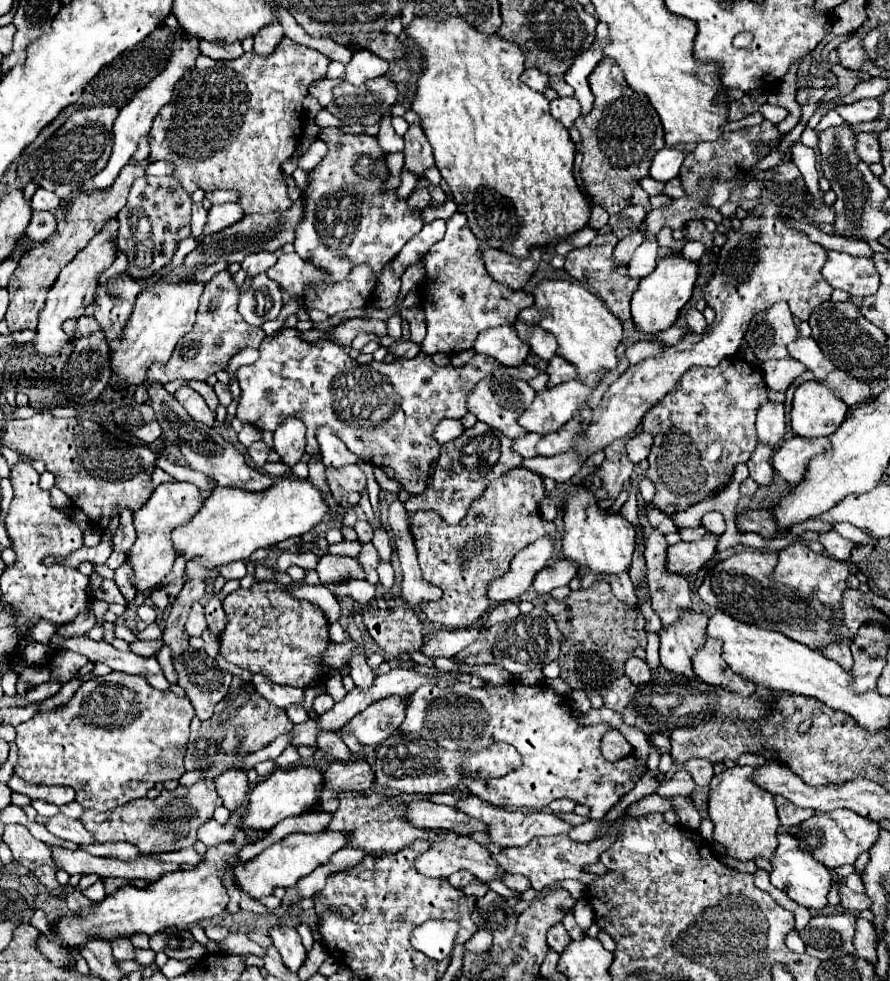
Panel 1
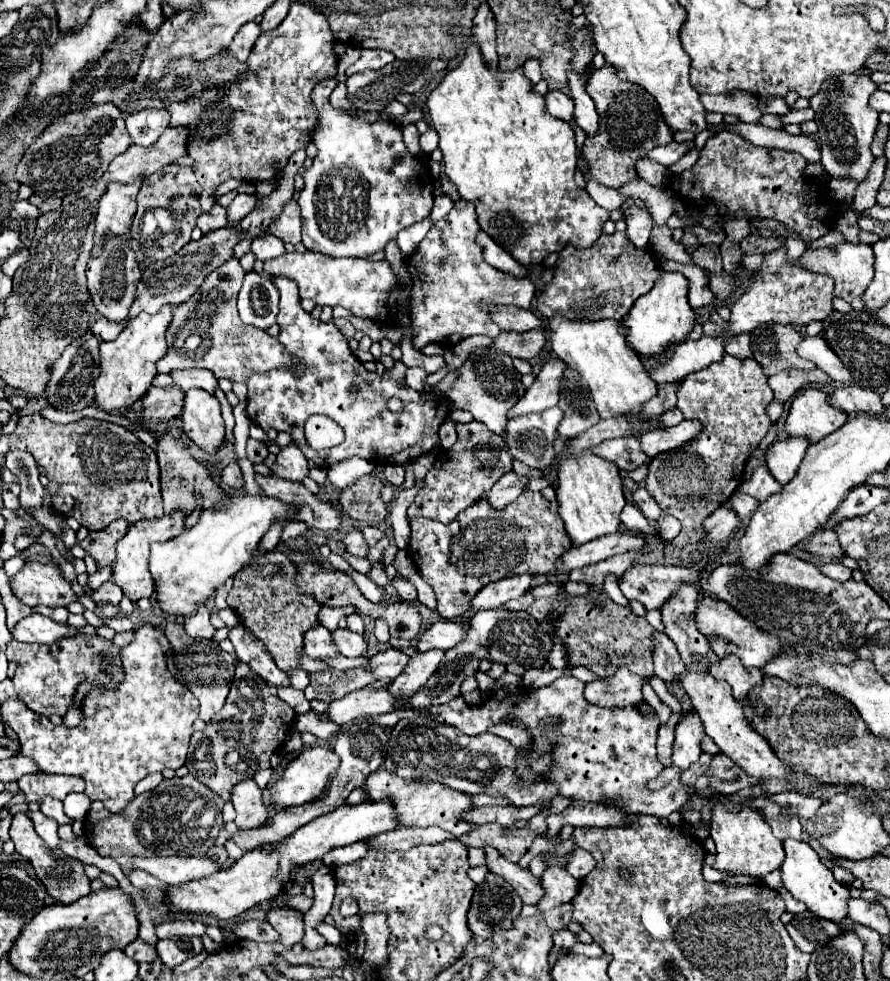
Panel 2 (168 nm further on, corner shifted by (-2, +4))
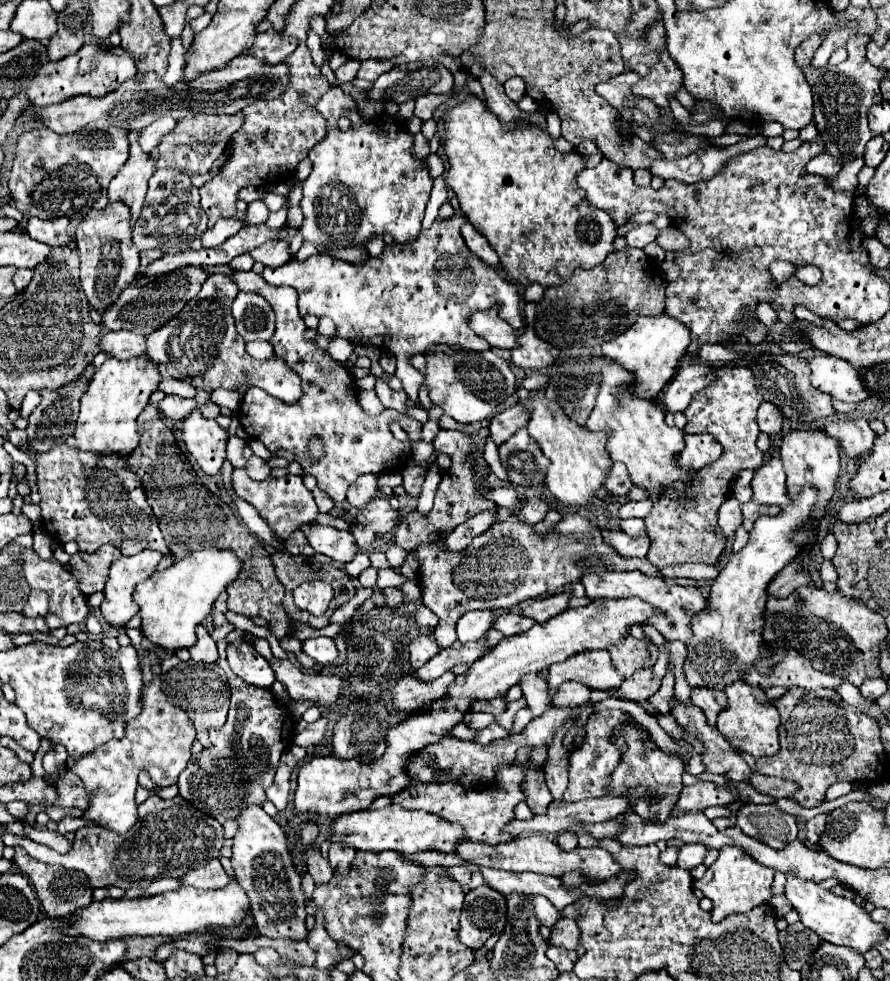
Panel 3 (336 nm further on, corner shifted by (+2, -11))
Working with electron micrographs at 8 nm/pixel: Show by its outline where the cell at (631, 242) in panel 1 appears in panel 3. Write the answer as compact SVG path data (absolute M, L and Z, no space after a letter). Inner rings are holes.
M640 224L632 230L628 230L628 234L624 236L628 246L634 246L634 248L644 248L648 246L650 242L654 242L658 236L658 230L652 226L652 224Z

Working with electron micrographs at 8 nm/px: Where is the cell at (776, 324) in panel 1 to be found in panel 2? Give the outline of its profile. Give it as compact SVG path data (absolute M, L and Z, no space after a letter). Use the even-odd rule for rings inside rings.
M768 323L752 331L750 337L754 359L762 365L766 375L774 375L776 371L782 371L786 367L814 367L810 361L796 355L796 345L802 341L802 335L790 325Z

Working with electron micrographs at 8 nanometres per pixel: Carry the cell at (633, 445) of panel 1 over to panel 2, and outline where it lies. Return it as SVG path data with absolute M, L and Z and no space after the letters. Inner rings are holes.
M682 421L674 427L664 427L664 429L654 429L644 433L640 437L640 445L642 445L642 451L652 459L662 451L688 445L688 441L696 437L696 433L700 433L698 421Z

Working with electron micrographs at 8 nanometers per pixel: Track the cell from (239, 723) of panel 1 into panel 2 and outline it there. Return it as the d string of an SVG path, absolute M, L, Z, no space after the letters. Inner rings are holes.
M238 663L224 707L212 717L204 731L194 733L190 739L186 761L190 775L228 801L236 781L250 779L258 769L270 767L268 757L284 745L284 729L290 729L294 717L296 713L282 699L278 699L276 687L268 685L262 677L252 673L248 665Z

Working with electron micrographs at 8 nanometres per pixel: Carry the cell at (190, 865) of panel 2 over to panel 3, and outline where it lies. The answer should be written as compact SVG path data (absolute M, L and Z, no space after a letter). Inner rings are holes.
M210 860L204 868L192 870L182 878L184 886L194 886L194 888L202 888L202 890L218 890L230 882L232 882L232 878L224 872L220 860Z

